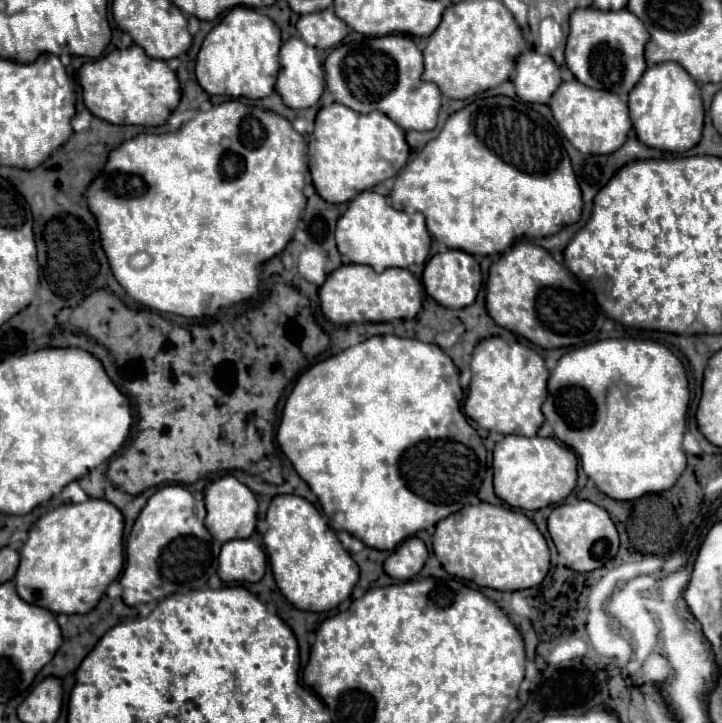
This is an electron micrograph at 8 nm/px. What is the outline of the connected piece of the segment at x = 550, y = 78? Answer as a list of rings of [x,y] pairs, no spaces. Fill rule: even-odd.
[[[529,50],[517,60],[513,84],[517,88],[517,96],[523,102],[549,104],[553,92],[561,84],[559,68],[551,56]]]

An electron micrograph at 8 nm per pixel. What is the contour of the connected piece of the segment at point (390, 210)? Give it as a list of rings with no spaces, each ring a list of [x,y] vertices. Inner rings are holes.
[[[361,192],[349,202],[347,212],[339,218],[335,240],[341,256],[353,264],[367,264],[375,272],[387,268],[409,268],[411,264],[423,264],[431,250],[431,234],[427,232],[421,212],[407,214],[387,204],[385,196],[377,192]]]

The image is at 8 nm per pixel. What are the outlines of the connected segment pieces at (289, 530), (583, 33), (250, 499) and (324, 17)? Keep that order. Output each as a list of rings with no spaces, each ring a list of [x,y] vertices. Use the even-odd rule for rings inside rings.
[[[293,494],[275,496],[267,510],[267,524],[269,530],[263,536],[265,551],[275,582],[291,604],[299,610],[327,612],[351,596],[359,580],[359,566],[309,500]]]
[[[579,8],[571,14],[571,32],[567,38],[567,48],[565,48],[565,62],[569,66],[569,70],[575,74],[575,78],[579,82],[583,82],[589,88],[595,90],[607,90],[613,92],[617,96],[627,96],[629,90],[635,86],[635,82],[639,82],[639,78],[643,76],[647,64],[645,64],[645,44],[647,38],[651,38],[647,34],[647,28],[643,26],[643,22],[639,22],[639,18],[635,18],[635,14],[631,14],[627,8],[619,10],[619,12],[603,12],[599,8]]]
[[[223,476],[215,480],[205,490],[205,506],[207,506],[205,526],[213,538],[221,542],[229,542],[235,538],[249,538],[253,534],[255,520],[257,520],[257,500],[255,494],[245,484],[241,484],[235,476]]]
[[[329,6],[327,10],[301,16],[297,22],[297,32],[309,46],[327,50],[343,42],[343,38],[347,36],[347,24],[337,18],[333,6]]]

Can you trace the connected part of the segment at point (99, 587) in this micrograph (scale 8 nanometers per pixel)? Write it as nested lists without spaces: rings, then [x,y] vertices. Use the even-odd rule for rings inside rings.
[[[89,498],[81,504],[63,504],[45,516],[41,516],[29,530],[29,540],[21,548],[21,564],[15,574],[17,594],[35,606],[43,606],[53,614],[87,614],[91,612],[107,586],[117,580],[125,566],[124,532],[125,522],[119,508],[107,500]]]

